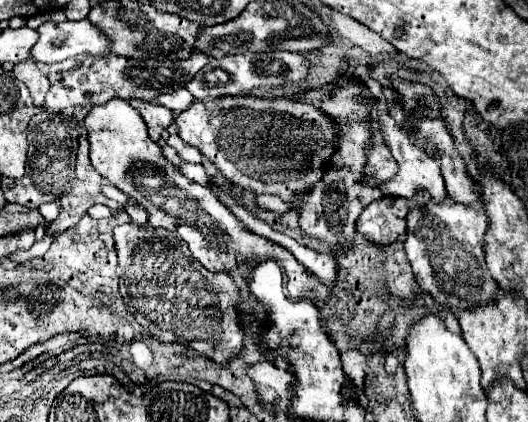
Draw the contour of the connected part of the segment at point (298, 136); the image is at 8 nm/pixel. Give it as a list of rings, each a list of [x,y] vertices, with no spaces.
[[[222,96],[214,100],[194,102],[190,108],[176,116],[178,136],[198,148],[218,170],[220,174],[236,188],[260,194],[258,188],[262,184],[264,194],[280,196],[288,208],[298,208],[300,194],[310,192],[318,176],[326,172],[326,164],[330,164],[330,156],[334,156],[334,144],[338,144],[338,122],[324,114],[322,108],[312,104],[302,104],[288,98],[244,98],[244,96]]]

